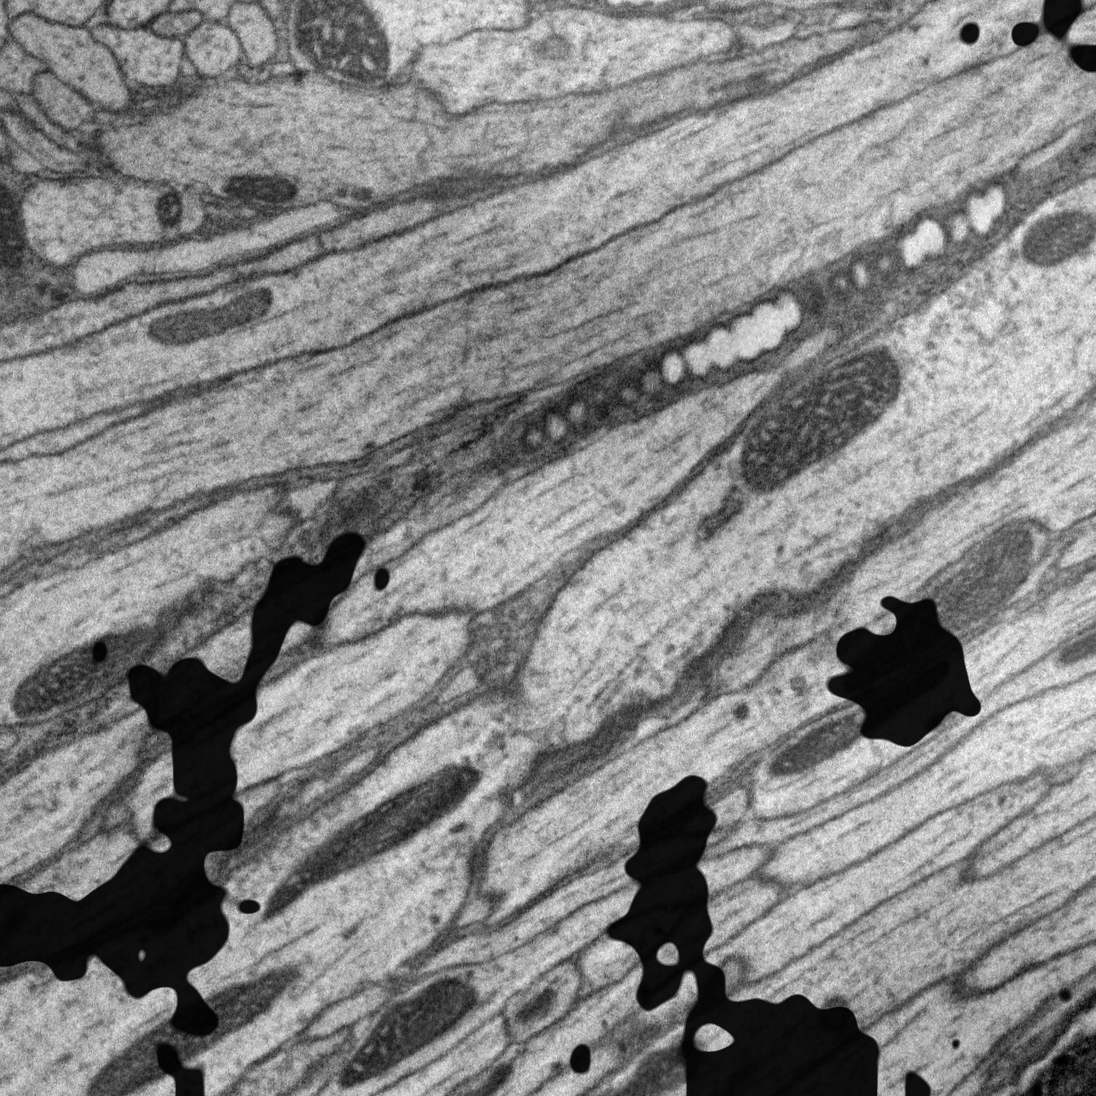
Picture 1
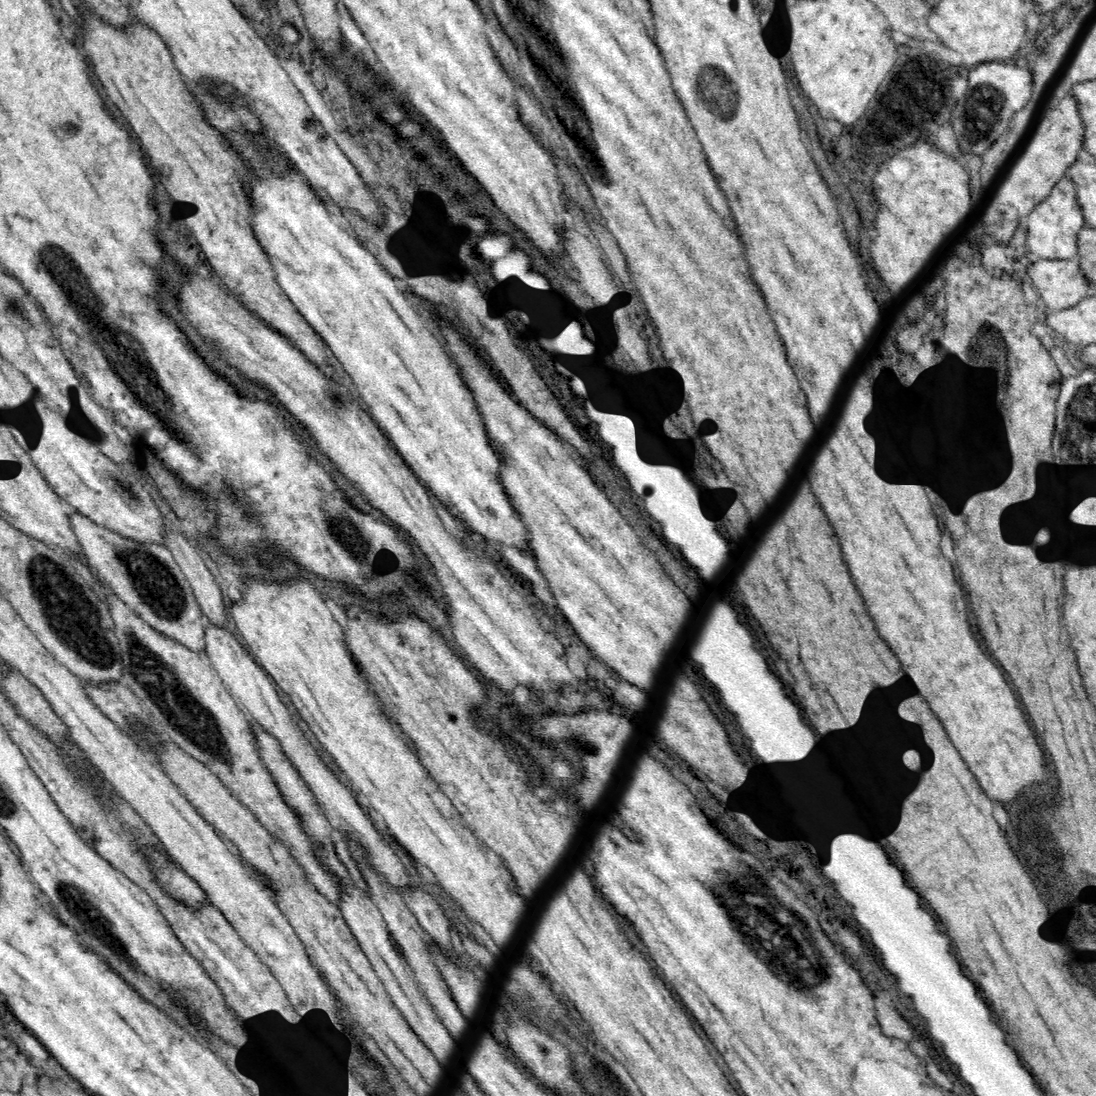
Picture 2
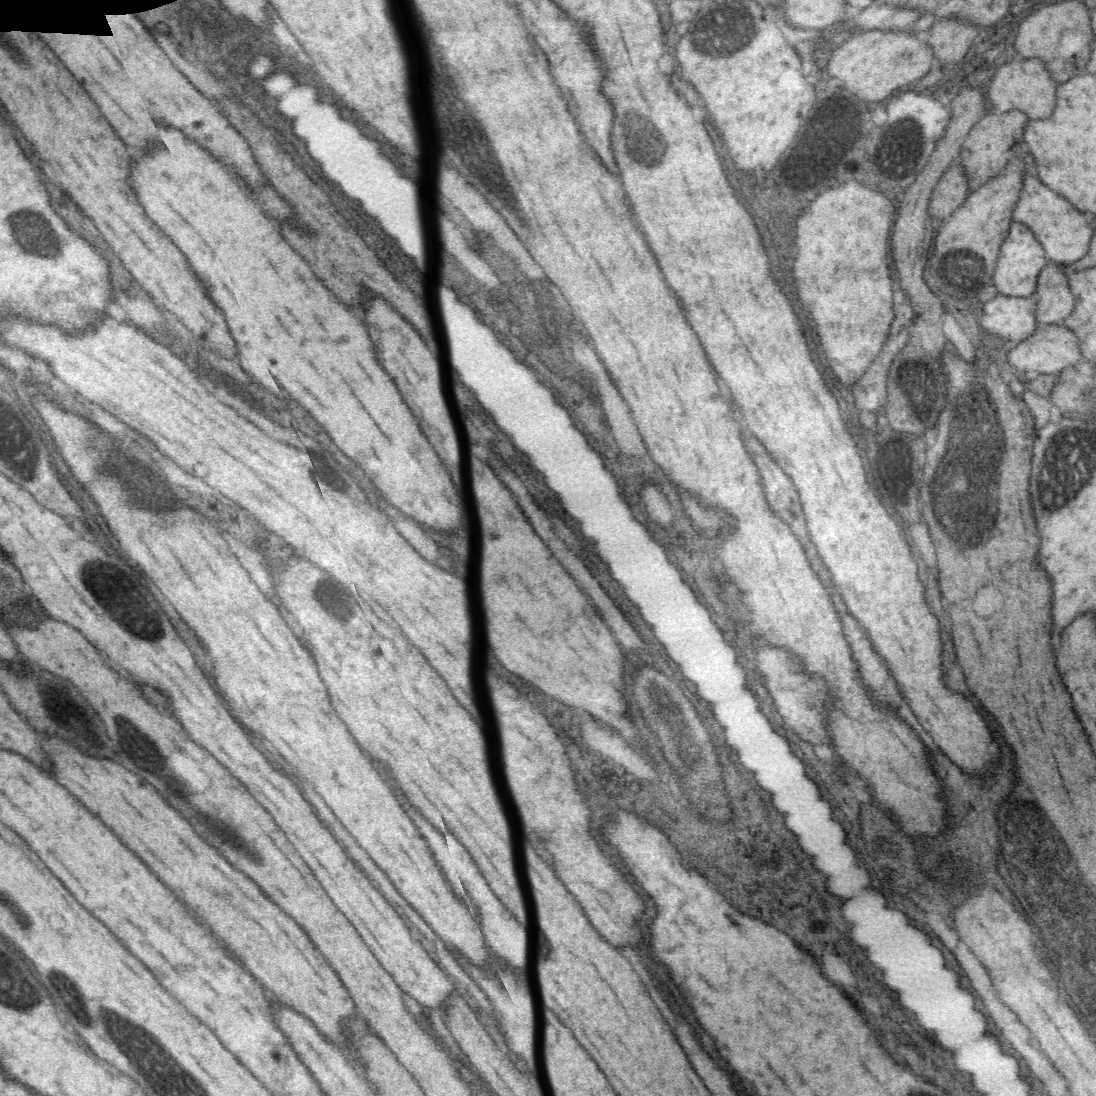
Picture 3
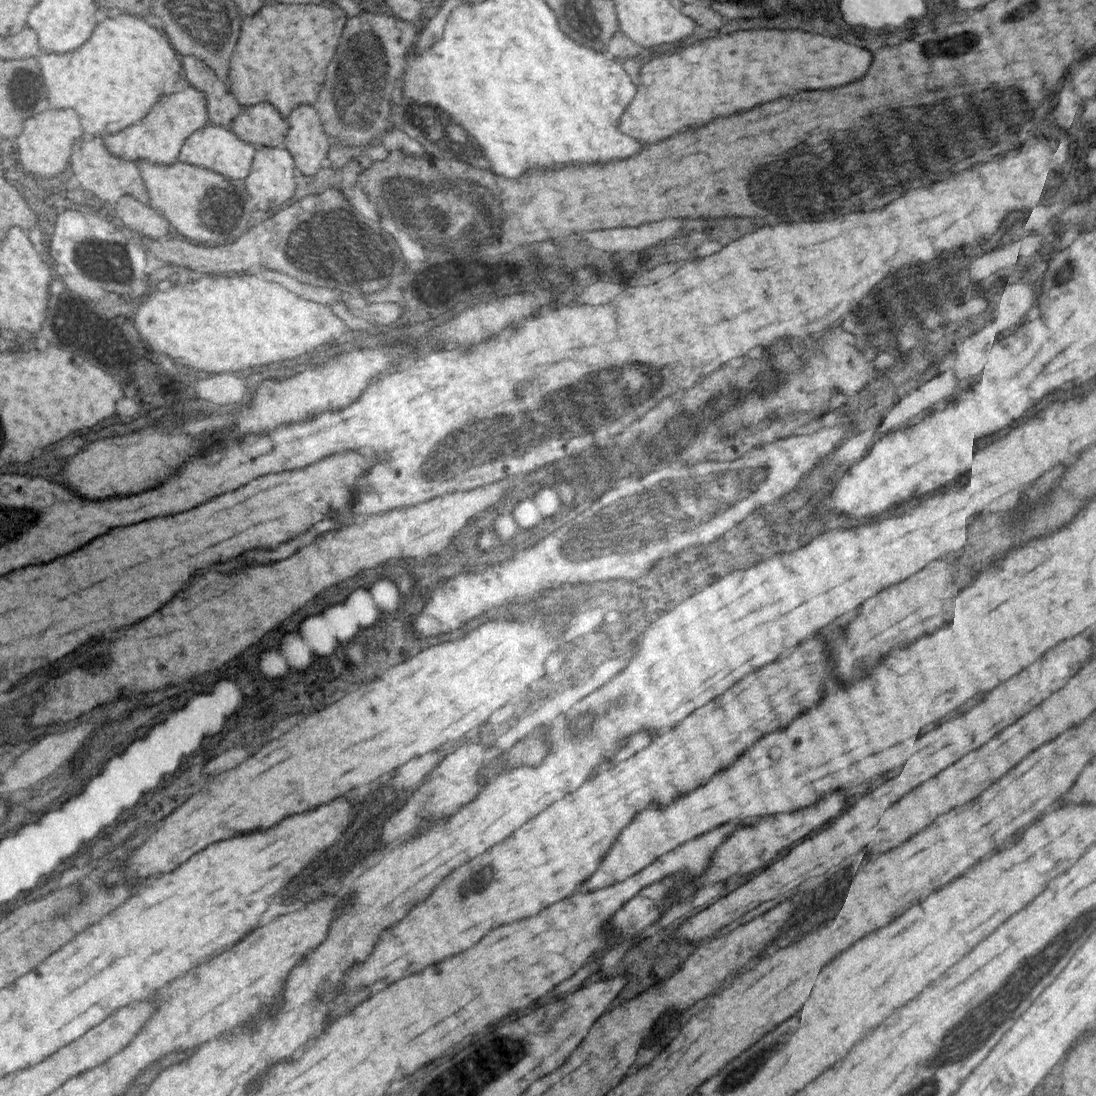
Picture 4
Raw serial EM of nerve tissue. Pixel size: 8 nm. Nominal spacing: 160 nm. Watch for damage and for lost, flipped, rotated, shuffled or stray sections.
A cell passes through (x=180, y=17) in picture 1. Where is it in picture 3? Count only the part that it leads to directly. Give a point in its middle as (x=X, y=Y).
(x=1056, y=302)

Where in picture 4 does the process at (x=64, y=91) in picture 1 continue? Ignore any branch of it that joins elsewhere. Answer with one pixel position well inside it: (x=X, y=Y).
(x=141, y=218)

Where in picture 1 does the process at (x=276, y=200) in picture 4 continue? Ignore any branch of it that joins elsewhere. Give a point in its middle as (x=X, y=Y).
(x=213, y=48)

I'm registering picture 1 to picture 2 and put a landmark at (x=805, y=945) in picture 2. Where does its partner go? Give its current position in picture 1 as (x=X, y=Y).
(x=856, y=374)

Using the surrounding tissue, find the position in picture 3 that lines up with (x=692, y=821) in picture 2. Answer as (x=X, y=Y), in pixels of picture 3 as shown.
(x=703, y=877)

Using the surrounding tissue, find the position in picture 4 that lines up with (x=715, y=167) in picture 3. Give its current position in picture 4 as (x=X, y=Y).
(x=87, y=435)

